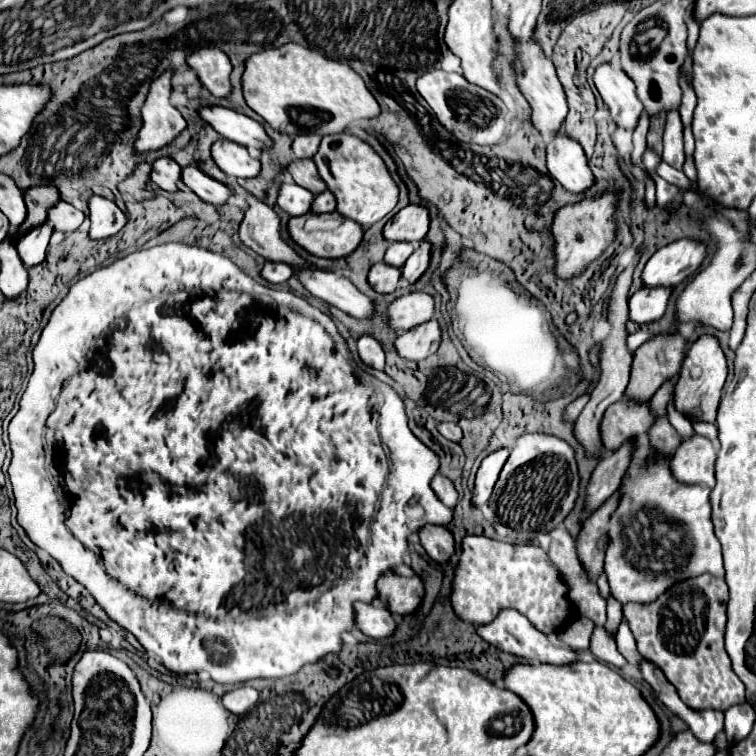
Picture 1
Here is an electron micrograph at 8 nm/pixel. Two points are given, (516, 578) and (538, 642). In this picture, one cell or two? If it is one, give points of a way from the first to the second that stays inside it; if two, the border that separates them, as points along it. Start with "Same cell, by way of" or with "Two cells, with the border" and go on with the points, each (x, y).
Two cells, with the border (476, 627), (492, 624), (493, 620), (497, 619), (501, 610), (513, 609), (526, 616), (537, 630), (551, 636)

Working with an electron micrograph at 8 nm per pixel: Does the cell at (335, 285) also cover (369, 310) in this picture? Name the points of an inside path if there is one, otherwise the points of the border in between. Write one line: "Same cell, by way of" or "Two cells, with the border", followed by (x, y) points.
Same cell, by way of (352, 300)

